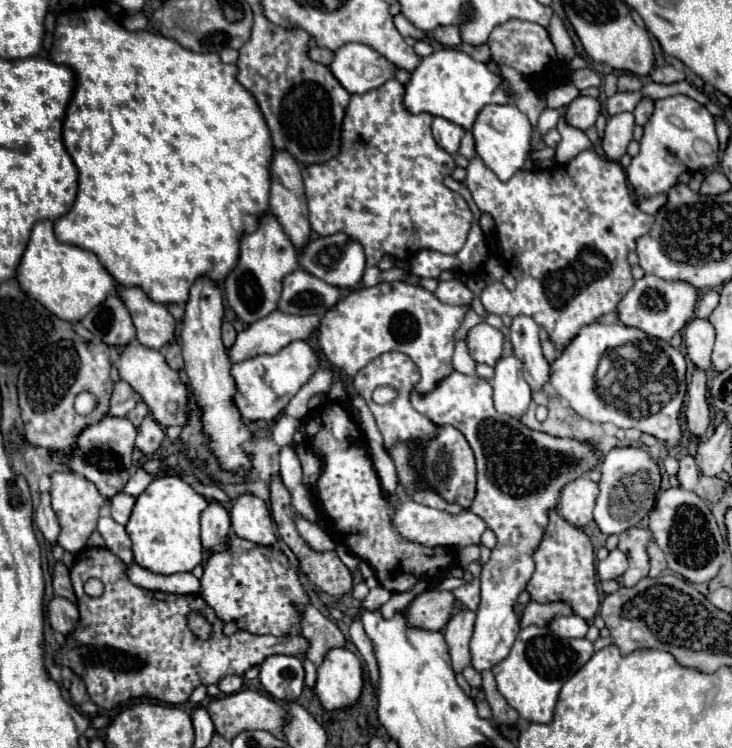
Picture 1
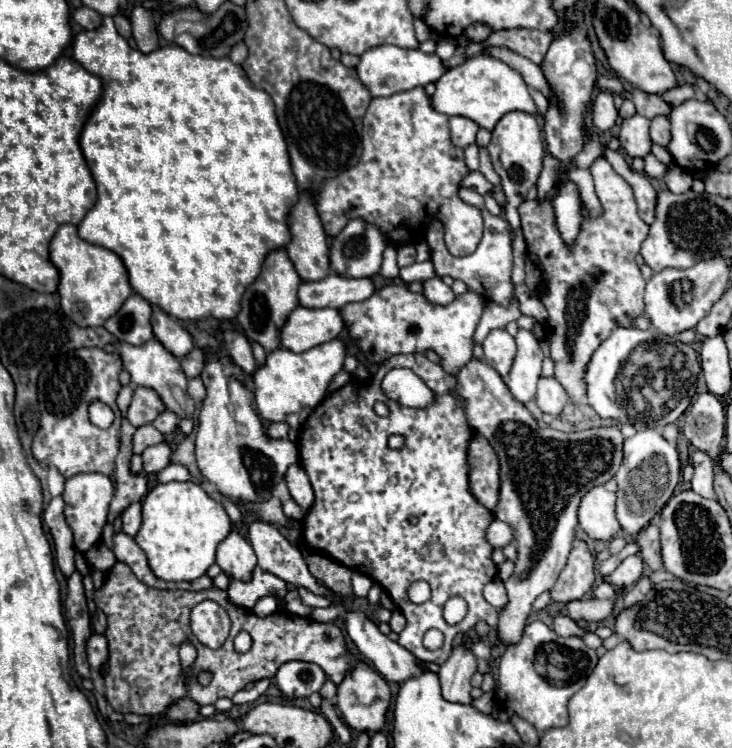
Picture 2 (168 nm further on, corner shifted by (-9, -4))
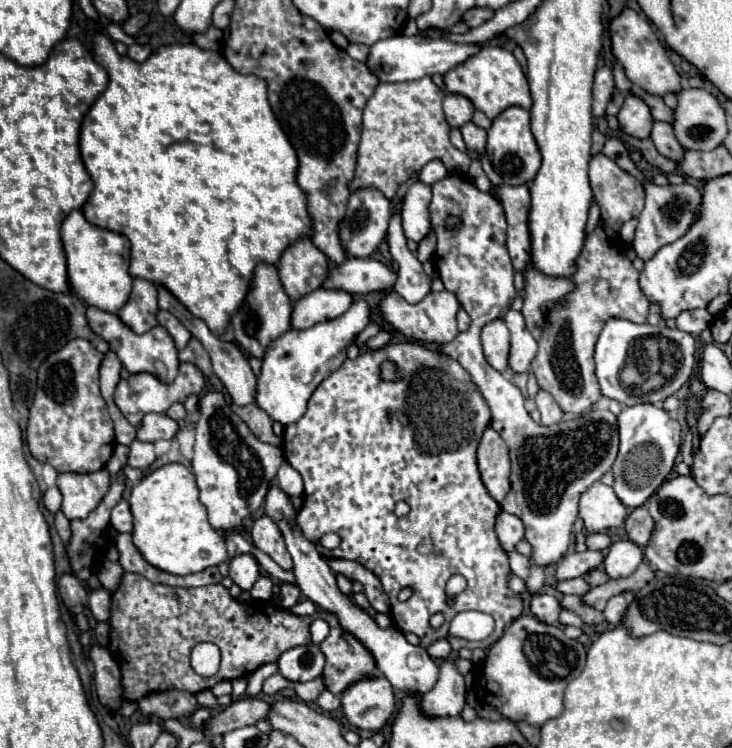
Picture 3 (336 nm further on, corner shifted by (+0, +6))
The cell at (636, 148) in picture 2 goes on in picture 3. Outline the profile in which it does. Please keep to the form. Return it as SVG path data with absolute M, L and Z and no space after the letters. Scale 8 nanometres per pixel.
M635 92L627 94L627 98L617 114L617 120L619 120L621 130L633 138L649 138L651 128L653 128L653 118L651 118L649 106Z

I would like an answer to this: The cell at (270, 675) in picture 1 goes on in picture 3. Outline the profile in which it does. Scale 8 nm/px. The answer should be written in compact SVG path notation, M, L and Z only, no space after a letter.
M307 644L287 650L277 660L279 672L291 682L307 682L321 676L325 668L325 654L321 652L319 644Z

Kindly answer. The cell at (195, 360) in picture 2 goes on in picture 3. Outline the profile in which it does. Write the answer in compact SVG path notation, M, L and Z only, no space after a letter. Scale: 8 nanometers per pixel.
M191 338L191 342L187 344L187 348L179 352L179 360L181 360L181 362L191 362L191 364L199 366L207 378L213 376L211 358L209 358L207 350L201 346L201 342L199 342L197 338Z

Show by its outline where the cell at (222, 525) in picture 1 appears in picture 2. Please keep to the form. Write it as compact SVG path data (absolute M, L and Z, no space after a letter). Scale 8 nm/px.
M234 528L230 534L218 544L216 564L232 578L250 580L252 568L256 566L256 554L248 540Z

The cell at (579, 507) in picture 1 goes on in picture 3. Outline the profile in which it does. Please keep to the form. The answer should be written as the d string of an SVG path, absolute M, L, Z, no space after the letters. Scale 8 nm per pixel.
M595 482L591 490L581 494L579 516L585 522L587 532L603 532L609 528L619 528L627 518L627 508L617 498L611 486Z

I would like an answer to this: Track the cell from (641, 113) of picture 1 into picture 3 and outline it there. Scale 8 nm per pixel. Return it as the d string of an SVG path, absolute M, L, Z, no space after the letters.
M655 122L653 130L651 130L651 140L653 140L655 148L659 150L659 154L663 154L665 158L675 160L677 164L683 160L685 148L675 138L671 124L667 124L667 122Z

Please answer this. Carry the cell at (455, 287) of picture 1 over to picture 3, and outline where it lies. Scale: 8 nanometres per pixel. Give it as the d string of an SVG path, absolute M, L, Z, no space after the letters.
M401 202L395 206L395 212L393 212L391 220L389 220L389 230L387 230L389 254L399 264L399 272L397 272L399 278L397 278L395 286L393 286L393 290L399 296L403 296L409 304L417 304L429 294L431 276L425 274L421 262L409 252L399 212L401 212Z

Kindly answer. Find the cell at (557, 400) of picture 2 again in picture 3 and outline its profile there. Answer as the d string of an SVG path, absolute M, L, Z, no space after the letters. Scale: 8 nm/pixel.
M539 392L537 398L535 398L535 402L537 402L537 408L541 412L541 424L543 426L553 426L553 424L559 424L563 420L563 412L559 410L559 406L551 398L551 394Z

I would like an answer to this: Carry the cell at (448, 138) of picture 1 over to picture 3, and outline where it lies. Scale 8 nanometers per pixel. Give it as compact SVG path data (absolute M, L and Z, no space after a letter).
M447 94L443 100L443 112L451 128L461 128L465 122L471 120L475 106L471 104L469 98L461 94Z

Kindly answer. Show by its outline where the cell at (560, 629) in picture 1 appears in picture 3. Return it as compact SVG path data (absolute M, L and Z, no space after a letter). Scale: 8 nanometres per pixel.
M533 594L531 614L543 624L557 624L561 604L553 594Z

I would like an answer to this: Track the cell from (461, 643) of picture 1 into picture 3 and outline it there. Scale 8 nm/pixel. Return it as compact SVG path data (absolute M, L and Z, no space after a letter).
M453 660L443 662L439 670L441 674L435 688L421 698L421 714L429 718L459 716L465 706L465 680L457 672Z

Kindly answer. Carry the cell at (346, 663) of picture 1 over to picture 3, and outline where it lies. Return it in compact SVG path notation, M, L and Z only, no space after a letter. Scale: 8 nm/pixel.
M385 676L365 678L345 690L341 704L353 726L379 732L395 712L395 692Z

